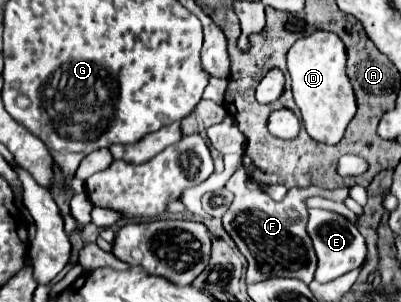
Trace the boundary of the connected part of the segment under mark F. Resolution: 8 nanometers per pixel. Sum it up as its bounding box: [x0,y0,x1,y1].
[224,166,348,284]

